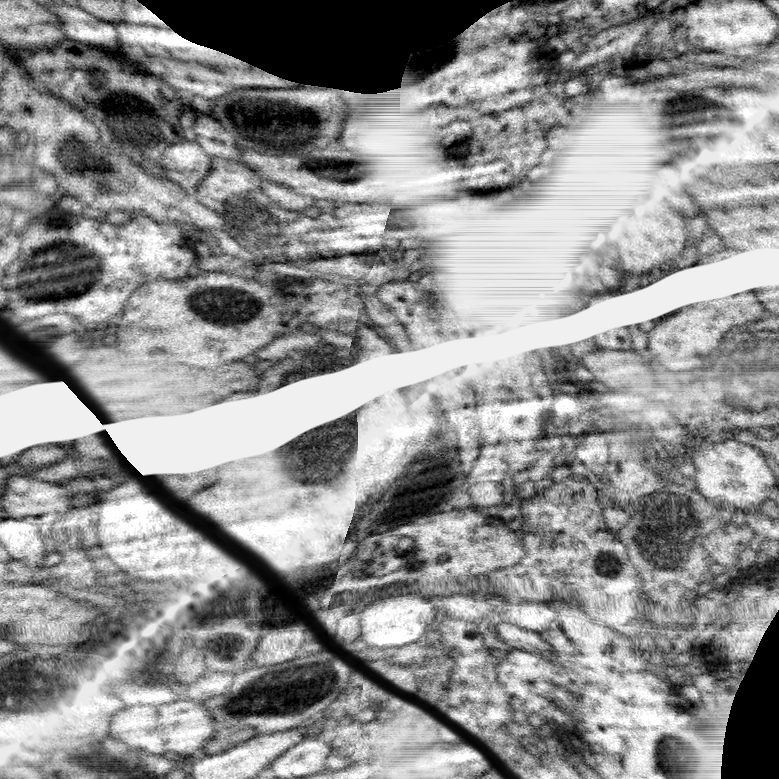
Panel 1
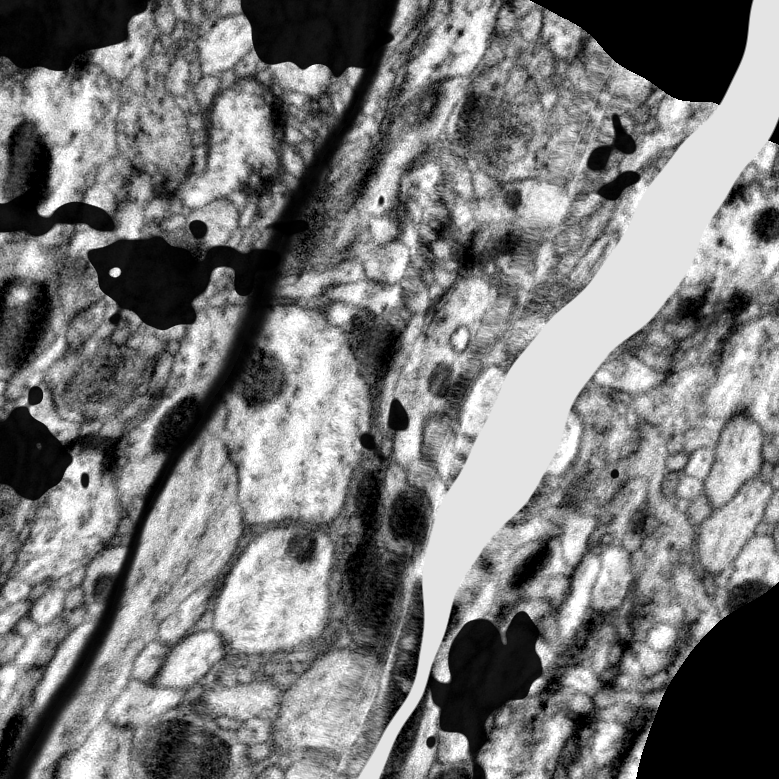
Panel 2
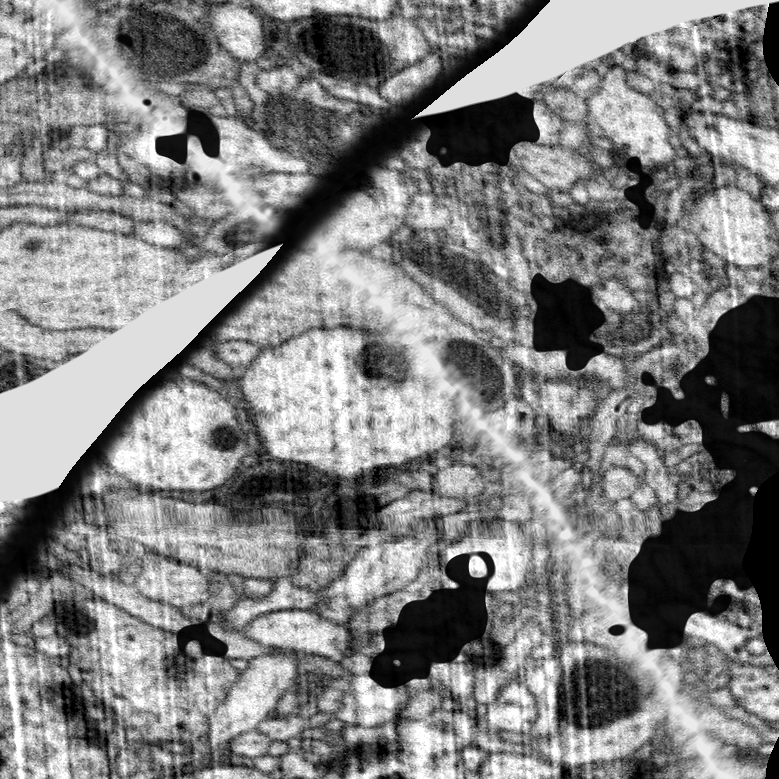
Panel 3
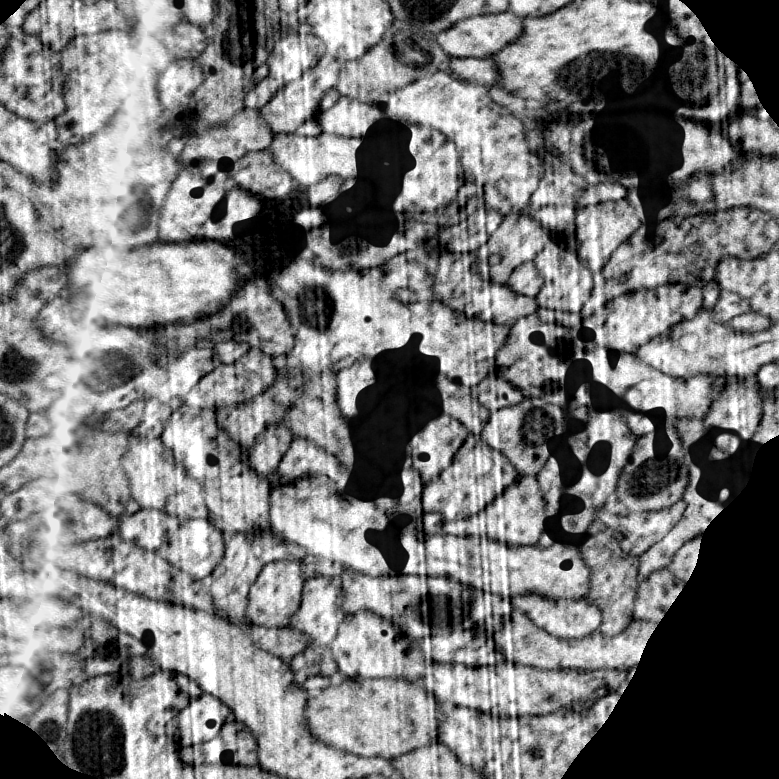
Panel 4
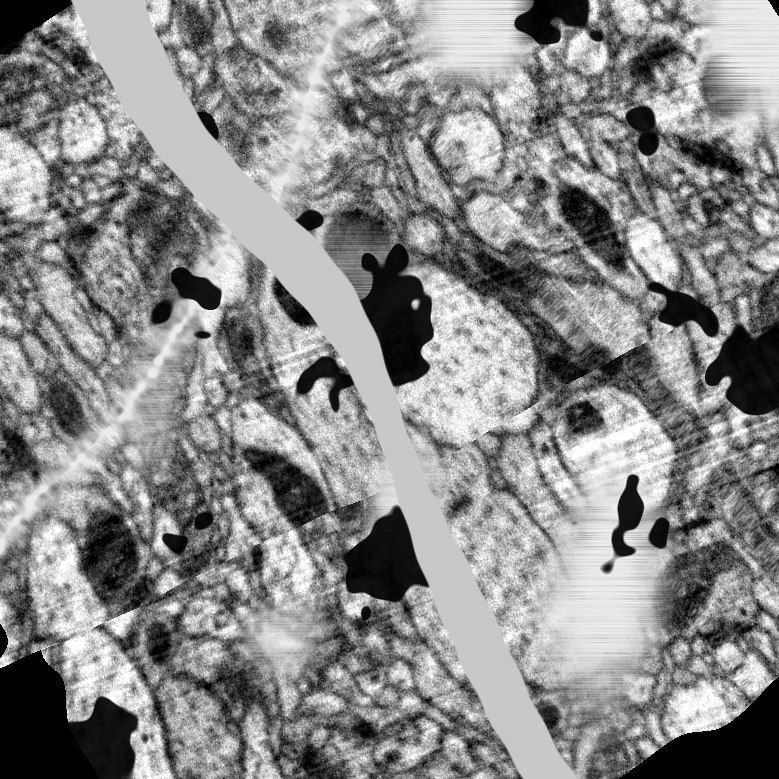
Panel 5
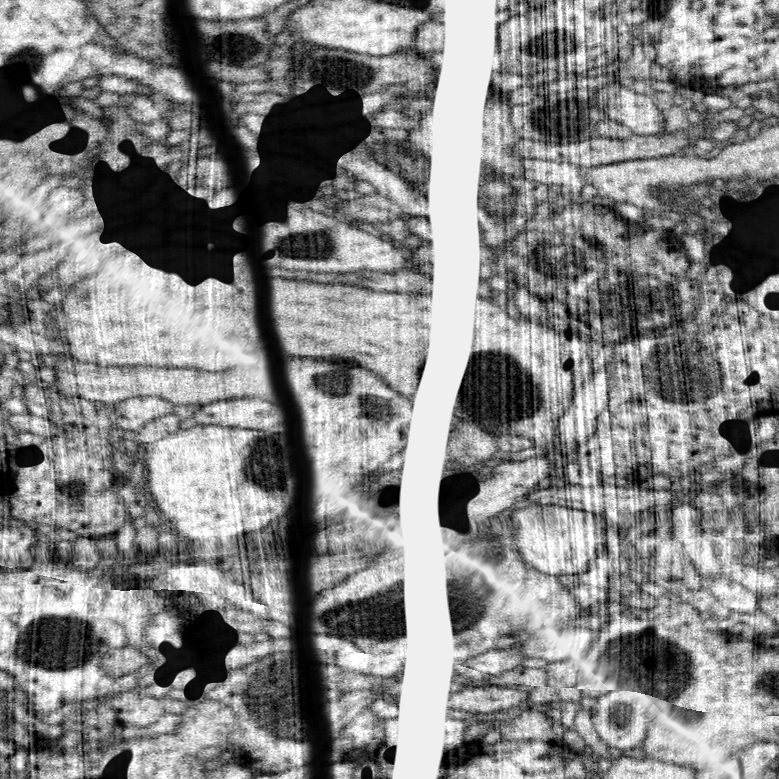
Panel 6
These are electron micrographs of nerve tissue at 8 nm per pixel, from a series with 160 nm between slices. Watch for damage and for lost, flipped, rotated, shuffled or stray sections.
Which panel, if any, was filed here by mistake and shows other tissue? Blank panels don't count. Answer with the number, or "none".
4

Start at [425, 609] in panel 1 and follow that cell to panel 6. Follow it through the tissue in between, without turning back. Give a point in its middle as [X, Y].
[558, 541]

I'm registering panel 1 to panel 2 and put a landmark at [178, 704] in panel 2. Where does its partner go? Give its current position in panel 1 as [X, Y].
[13, 514]

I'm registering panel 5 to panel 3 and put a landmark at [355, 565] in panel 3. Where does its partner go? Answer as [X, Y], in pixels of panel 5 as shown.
[574, 258]

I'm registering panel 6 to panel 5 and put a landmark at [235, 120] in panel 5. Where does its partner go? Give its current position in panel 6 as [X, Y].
[702, 384]

